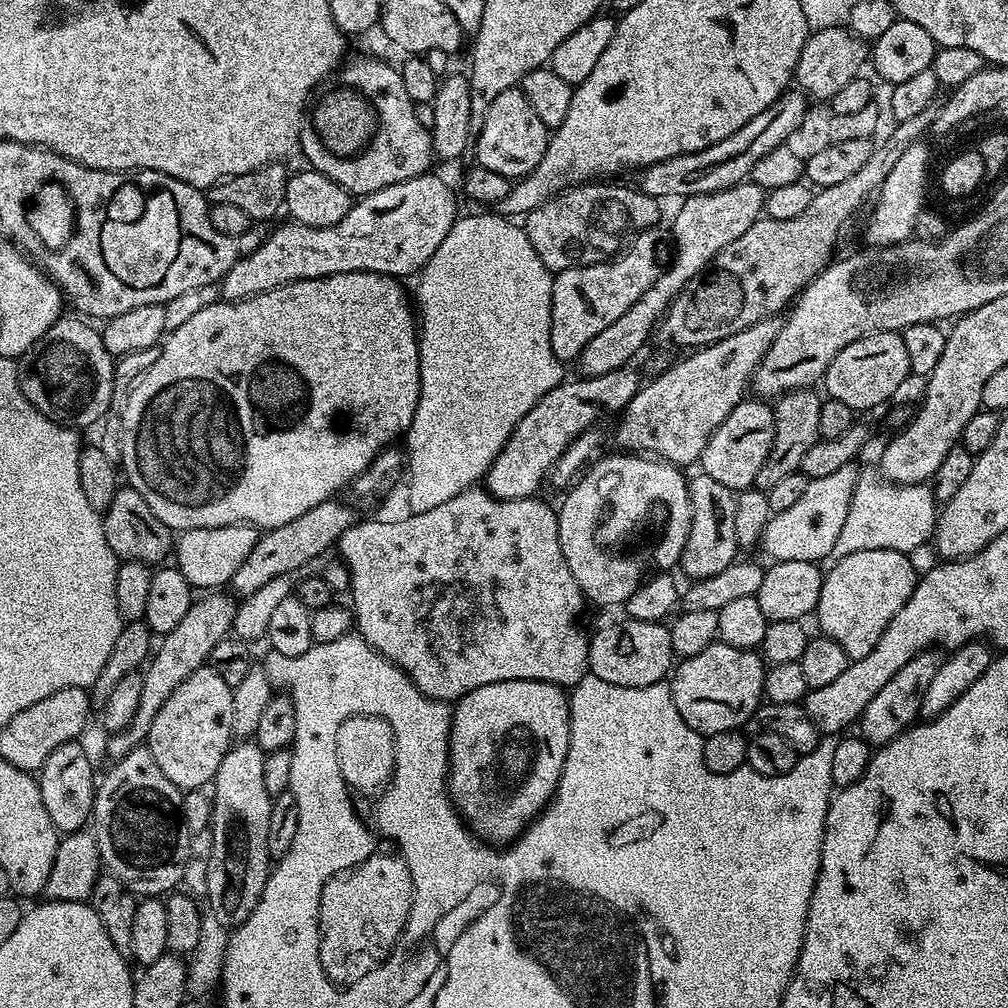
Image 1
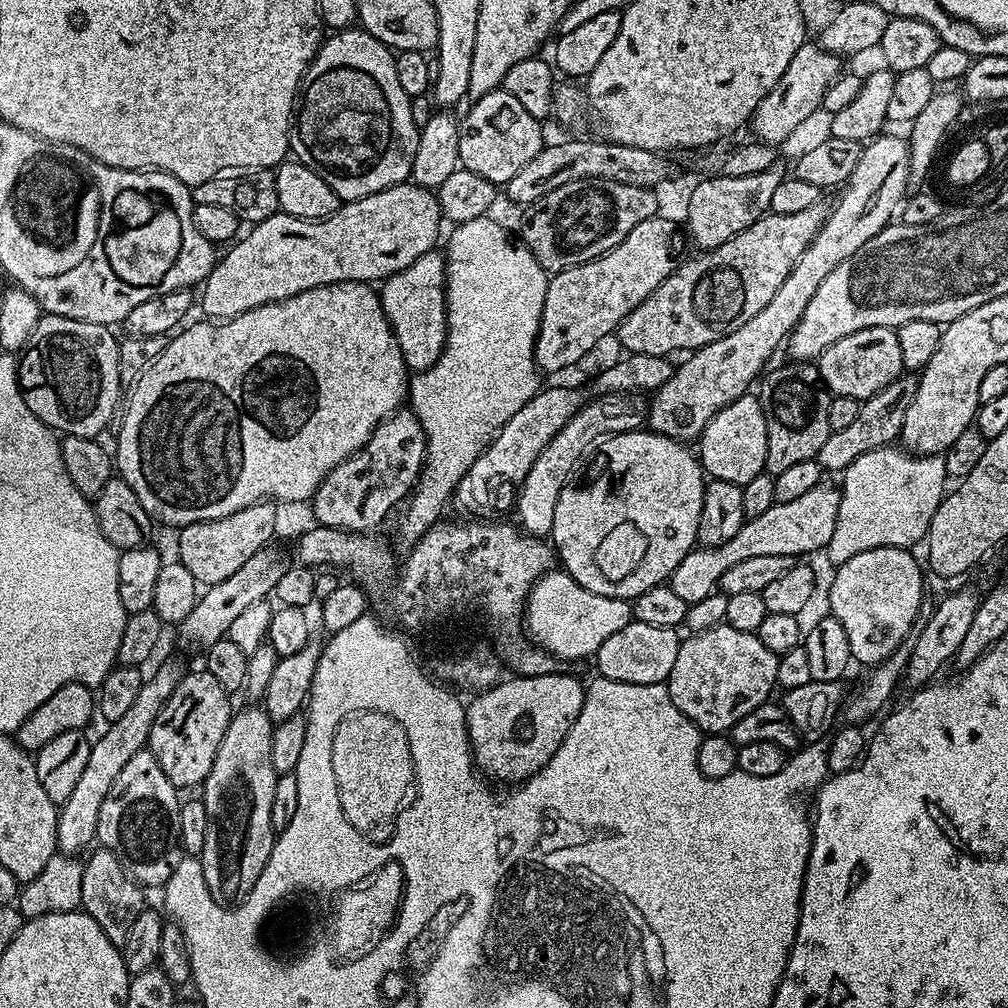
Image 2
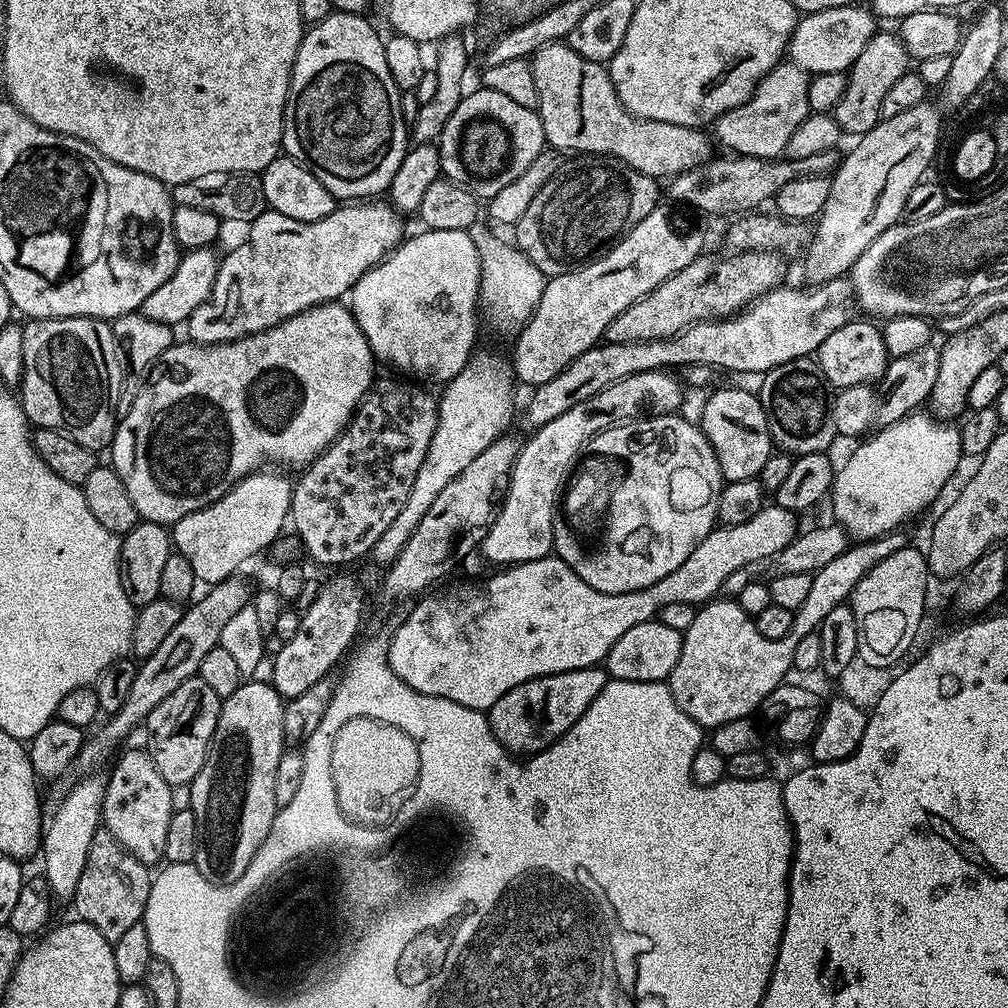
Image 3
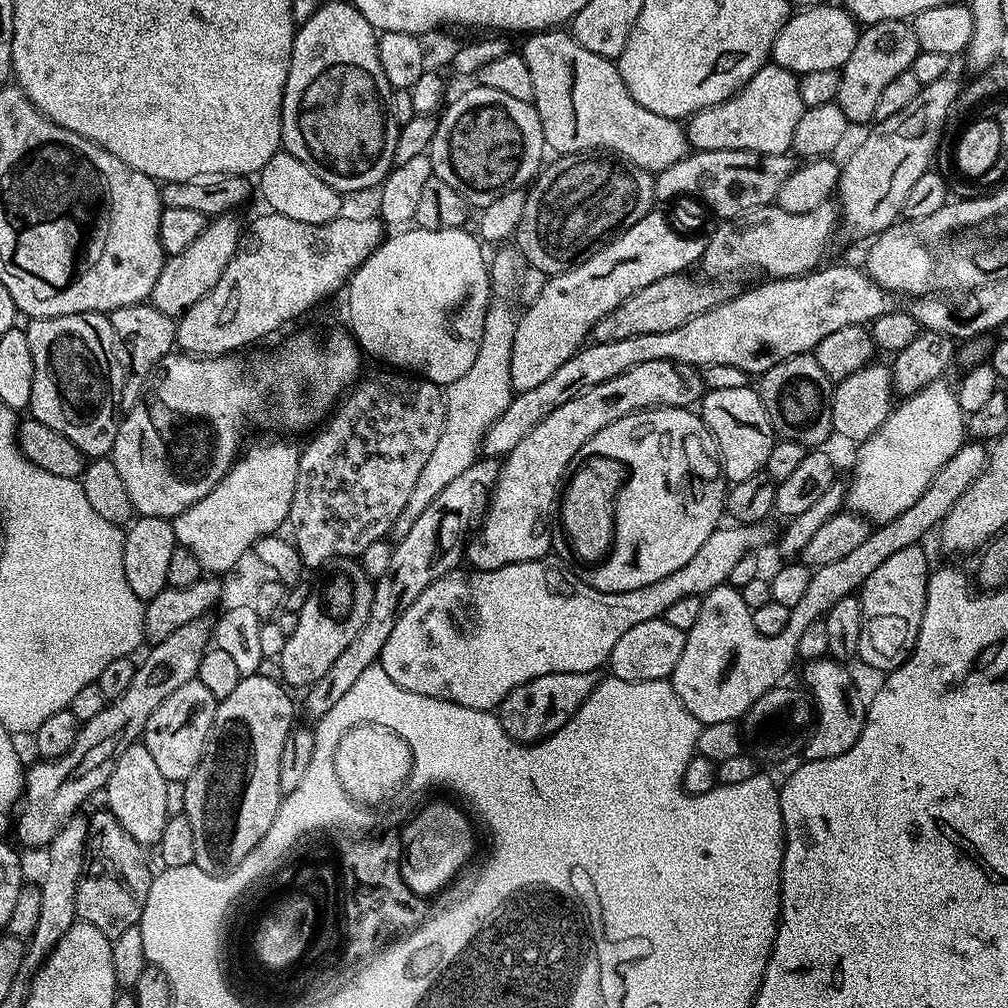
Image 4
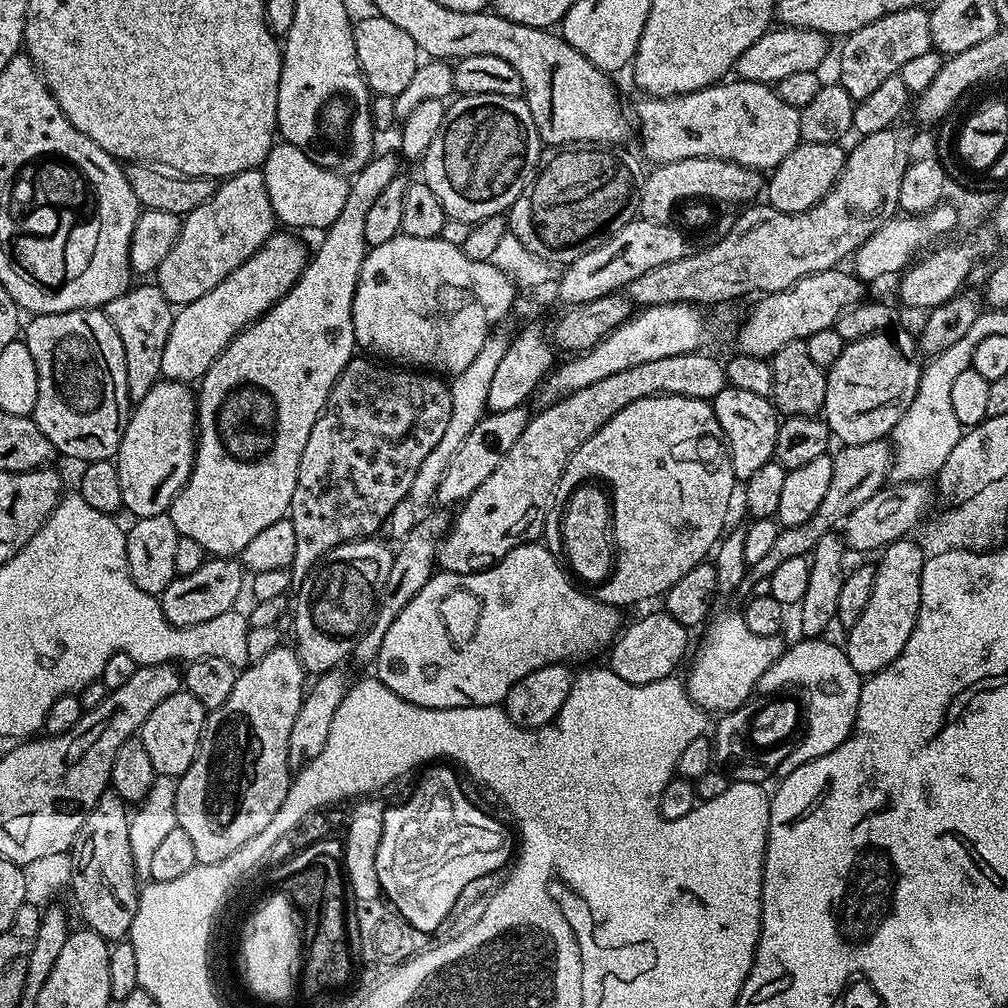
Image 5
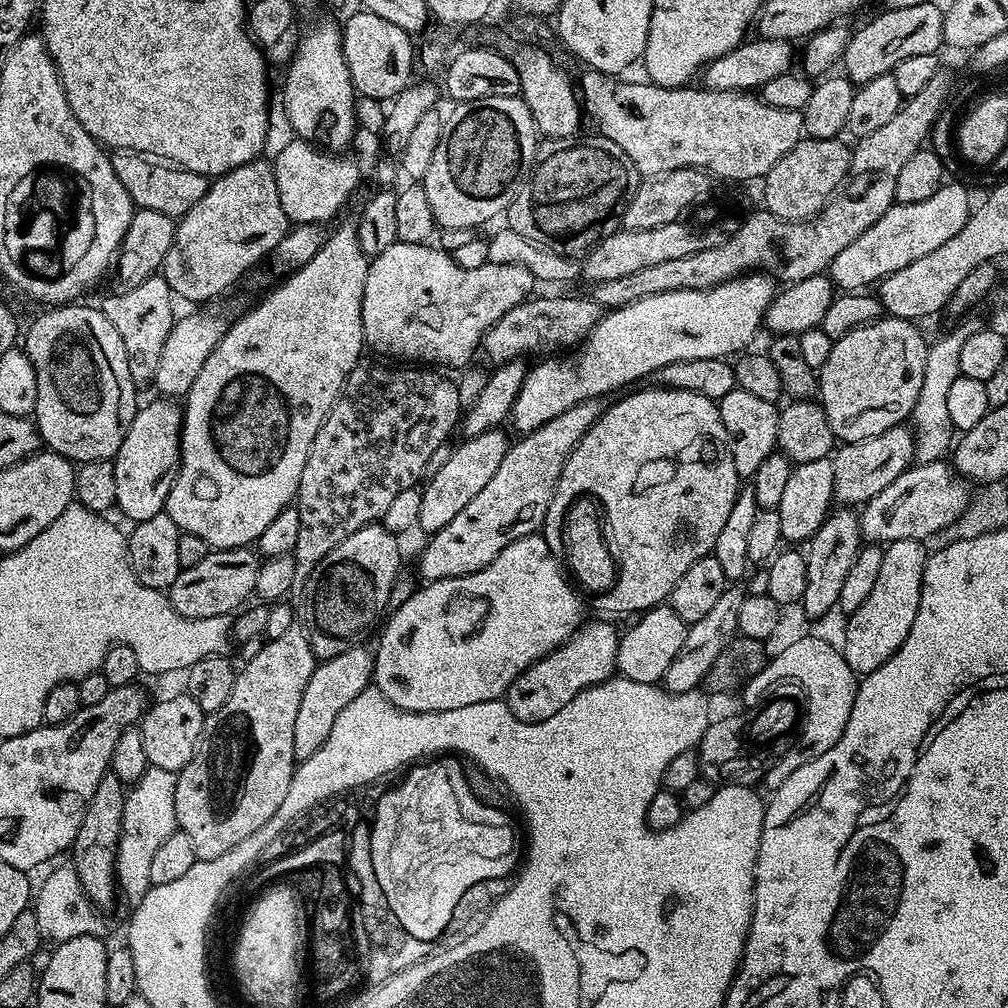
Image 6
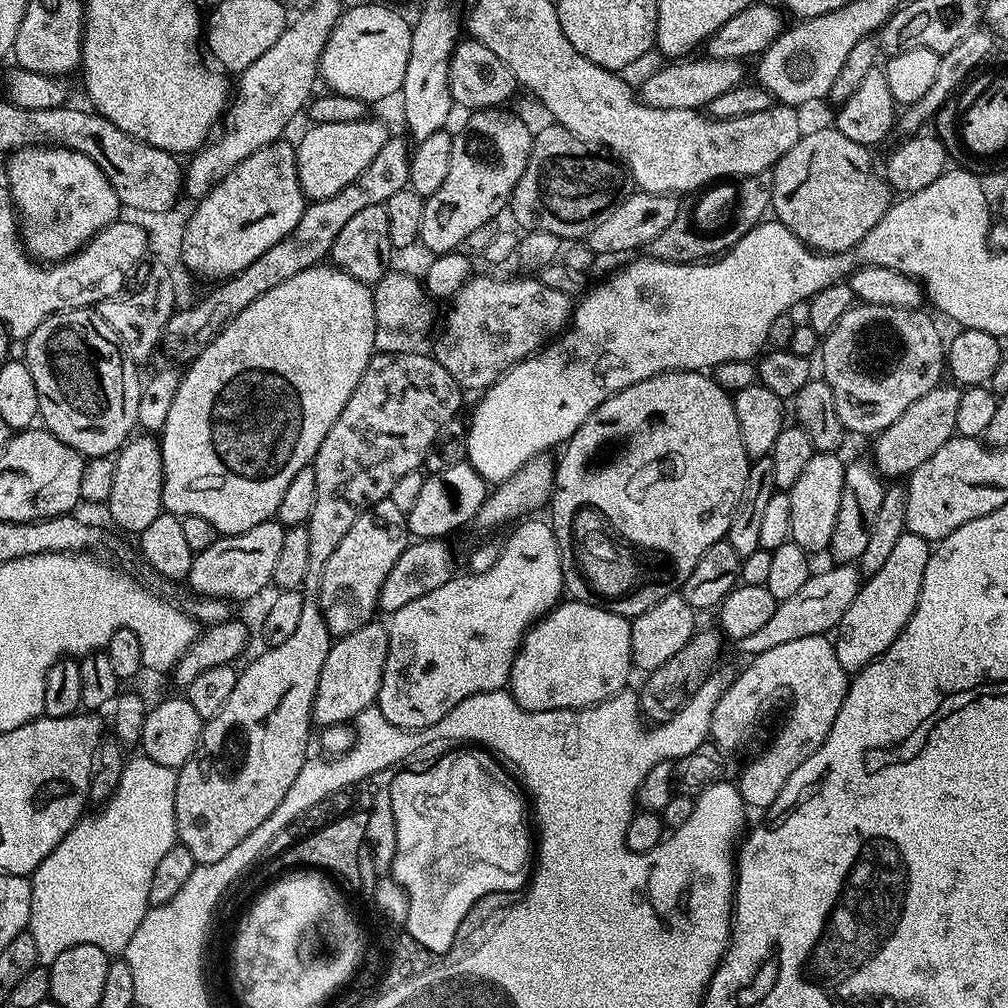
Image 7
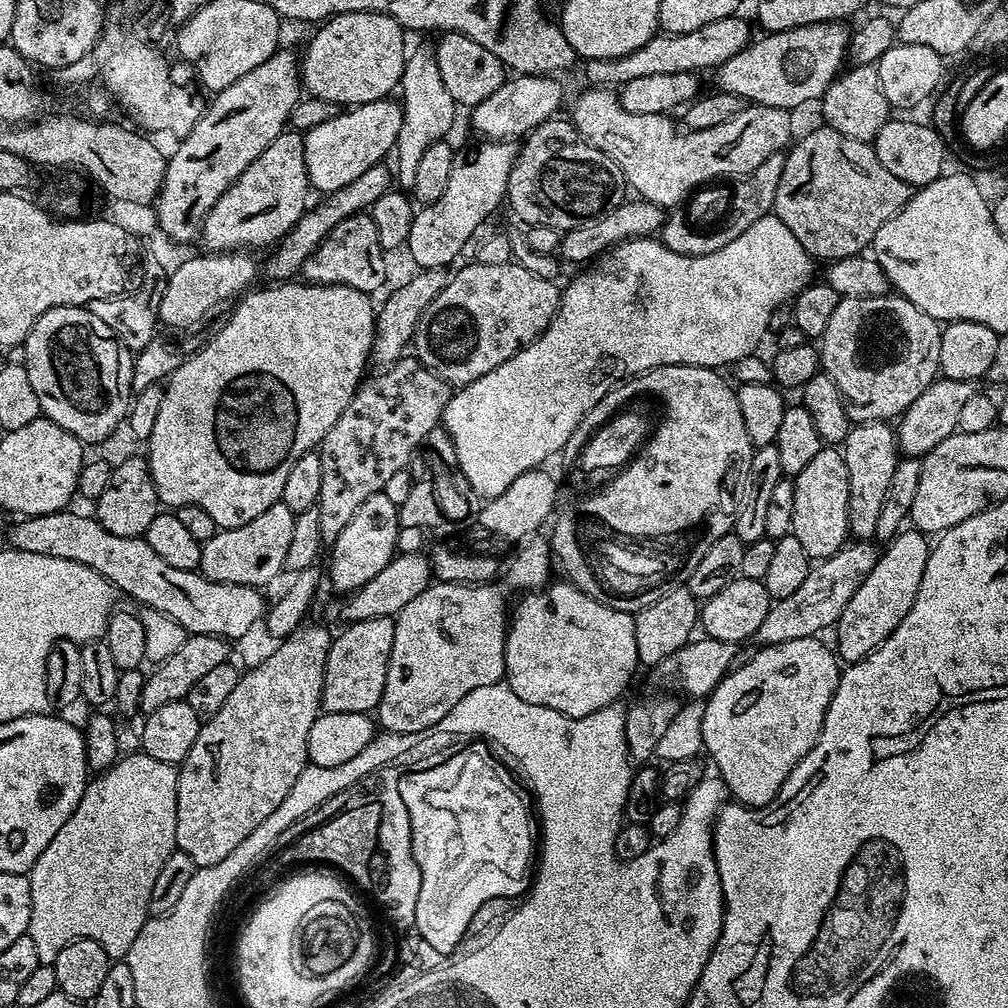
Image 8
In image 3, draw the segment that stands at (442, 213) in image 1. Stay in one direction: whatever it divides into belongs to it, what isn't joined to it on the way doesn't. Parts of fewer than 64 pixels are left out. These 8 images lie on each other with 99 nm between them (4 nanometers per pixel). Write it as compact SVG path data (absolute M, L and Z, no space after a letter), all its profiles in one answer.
M356 202L351 206L340 206L337 207L335 212L331 212L329 216L322 218L318 222L298 222L298 218L286 218L286 214L278 214L271 210L265 210L261 216L255 217L247 225L247 228L249 227L248 237L225 260L223 257L219 261L216 277L214 278L214 286L208 296L208 300L202 302L202 306L198 306L198 310L194 310L194 314L186 321L186 329L188 328L187 339L199 344L228 344L231 340L241 340L244 336L252 336L256 332L265 332L268 328L272 328L276 324L281 324L286 318L312 308L315 304L336 302L341 298L347 297L351 293L352 287L362 278L362 274L369 272L388 253L399 248L406 236L406 233L404 233L404 224L400 221L400 217L402 217L401 213L391 203L376 203L380 202Z

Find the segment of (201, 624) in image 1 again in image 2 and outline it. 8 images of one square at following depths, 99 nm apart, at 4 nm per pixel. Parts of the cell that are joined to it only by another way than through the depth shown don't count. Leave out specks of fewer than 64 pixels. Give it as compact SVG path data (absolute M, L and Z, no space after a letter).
M164 664L153 676L144 681L142 690L138 690L138 699L126 710L126 715L111 721L100 737L92 740L90 758L86 762L86 770L82 770L82 778L78 778L78 786L74 786L74 794L59 805L56 818L56 847L64 854L80 854L80 851L96 840L98 826L98 810L102 810L102 801L110 794L110 786L114 786L114 778L122 771L122 766L134 758L134 754L145 751L150 730L154 726L154 718L166 706L170 694L180 685L182 669L176 664Z

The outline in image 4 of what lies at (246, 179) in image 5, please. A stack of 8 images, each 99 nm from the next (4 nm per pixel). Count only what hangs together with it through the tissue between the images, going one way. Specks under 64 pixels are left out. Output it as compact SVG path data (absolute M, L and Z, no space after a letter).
M223 214L209 219L198 236L194 238L194 242L190 242L190 246L186 246L186 250L182 250L182 254L169 256L165 259L164 268L154 282L150 297L150 303L158 310L162 310L162 314L173 318L183 316L185 312L190 310L190 306L197 304L214 287L218 282L218 278L222 278L226 266L232 261L232 257L236 255L242 244L242 236L240 240L240 224L233 216L232 214Z

